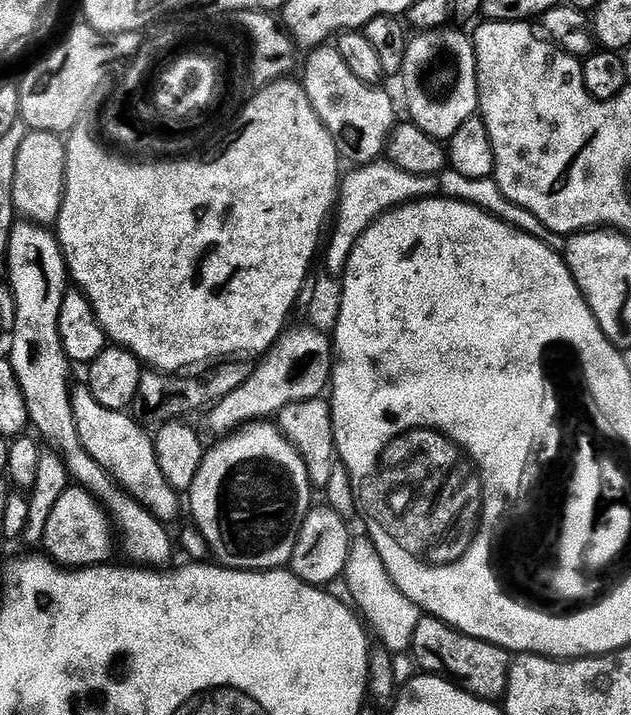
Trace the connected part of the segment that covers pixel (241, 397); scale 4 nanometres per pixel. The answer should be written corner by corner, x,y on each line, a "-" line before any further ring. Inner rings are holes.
289,327
280,339
263,353
260,365
236,389
229,391
207,414
208,424
216,434
226,434
246,424
272,418
287,404
320,398
329,391
334,367
334,344
318,329

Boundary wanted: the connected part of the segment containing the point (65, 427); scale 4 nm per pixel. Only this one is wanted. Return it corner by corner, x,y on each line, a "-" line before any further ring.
33,222
16,223
8,243
7,278
18,310
16,325
10,330
10,363
28,407
31,427
36,427
52,443
49,445
62,453
68,462
71,479
110,509
111,515
118,521
119,531
120,528
124,531
124,552
132,559
129,561
136,566
167,565
164,563
172,556
172,544
174,548
173,537
171,540
164,529
167,527
123,491
110,473
101,464
94,462
94,458
90,458
78,438
76,415
72,409
72,392
68,388
70,361
64,353
62,338
58,334
58,314
62,310
62,298
70,284
68,265
64,262
59,239
47,227

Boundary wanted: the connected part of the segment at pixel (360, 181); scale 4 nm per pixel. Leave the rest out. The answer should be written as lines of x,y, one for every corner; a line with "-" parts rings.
386,160
373,161
347,173
340,183
340,191
337,195
336,215
332,224
334,234
326,254
326,268
329,271
327,273
332,276
343,275
344,267
348,264
349,256
353,252
353,246
378,217
401,204
429,199
438,193
437,177
410,174
400,167
394,167

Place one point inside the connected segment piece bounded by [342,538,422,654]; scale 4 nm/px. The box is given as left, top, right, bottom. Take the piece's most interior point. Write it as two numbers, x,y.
395,617

